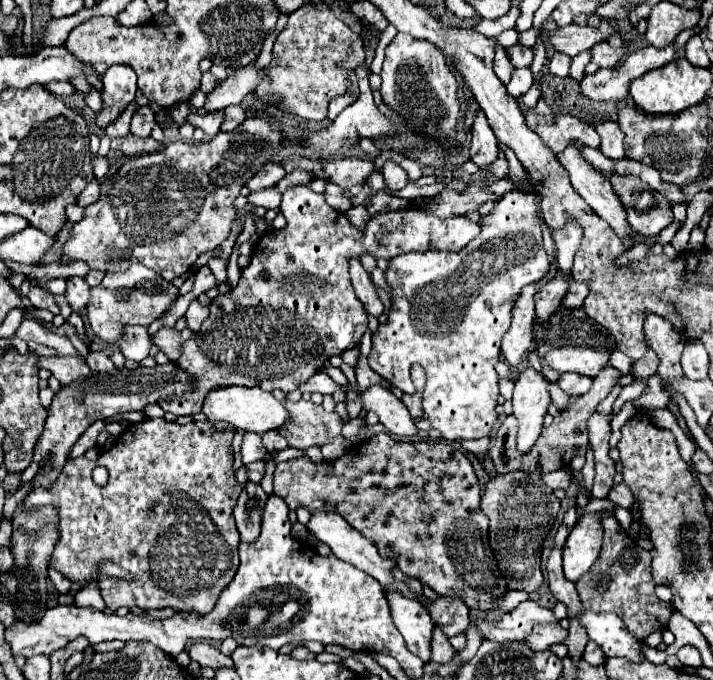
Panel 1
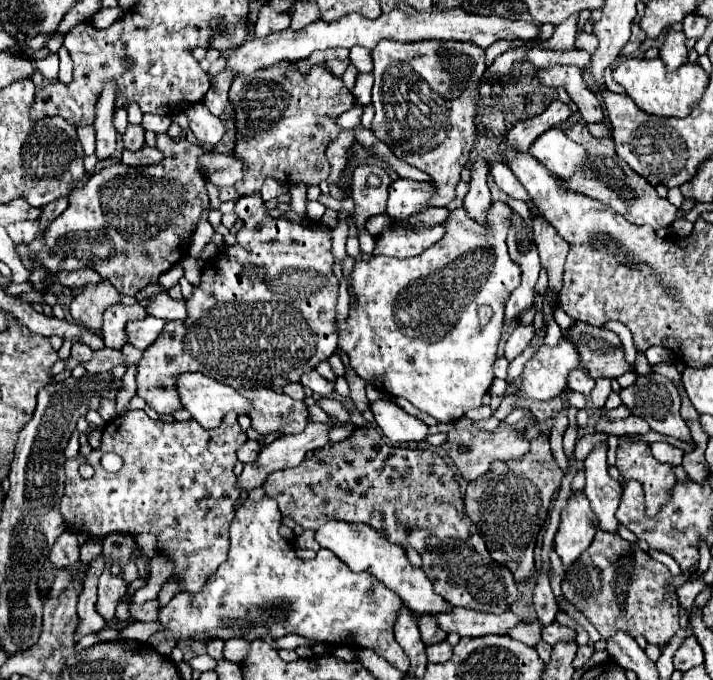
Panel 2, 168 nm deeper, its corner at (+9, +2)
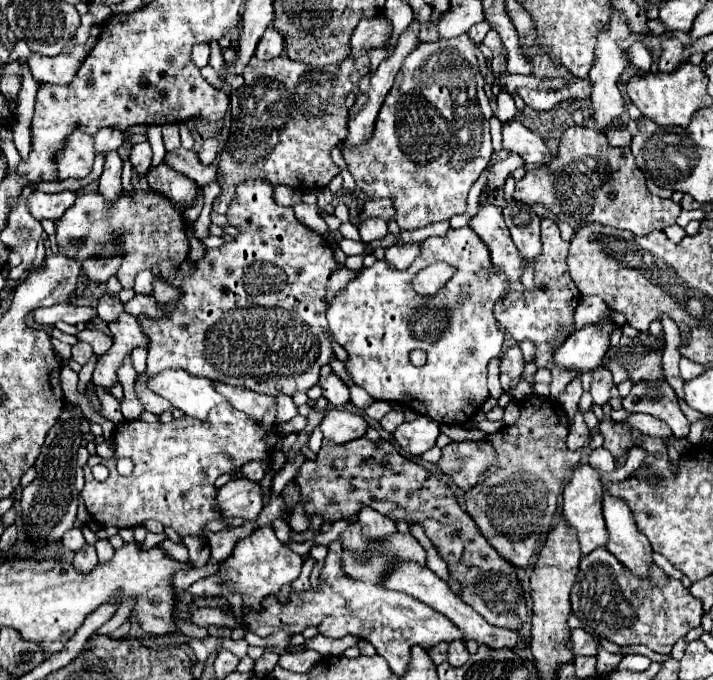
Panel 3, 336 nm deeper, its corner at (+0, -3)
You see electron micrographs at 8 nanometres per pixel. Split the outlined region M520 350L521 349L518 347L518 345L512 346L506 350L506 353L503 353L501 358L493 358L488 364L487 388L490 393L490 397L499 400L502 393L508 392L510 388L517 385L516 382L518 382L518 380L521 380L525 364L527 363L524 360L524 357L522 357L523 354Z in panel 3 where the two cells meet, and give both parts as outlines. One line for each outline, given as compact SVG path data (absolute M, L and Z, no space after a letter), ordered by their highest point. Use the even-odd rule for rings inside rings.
M518 345L512 346L503 353L500 360L500 382L504 392L516 386L521 380L526 361Z
M493 358L487 366L487 388L490 397L496 400L504 393L500 382L500 360L501 358Z

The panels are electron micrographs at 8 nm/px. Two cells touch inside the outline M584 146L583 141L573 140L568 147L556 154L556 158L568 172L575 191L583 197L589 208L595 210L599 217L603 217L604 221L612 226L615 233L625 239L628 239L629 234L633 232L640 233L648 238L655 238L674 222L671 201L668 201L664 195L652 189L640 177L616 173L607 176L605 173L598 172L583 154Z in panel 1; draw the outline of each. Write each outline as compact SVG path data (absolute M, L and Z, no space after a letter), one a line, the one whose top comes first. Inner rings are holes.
M573 140L568 147L565 147L560 153L556 154L556 158L560 165L568 172L570 182L575 191L583 197L584 202L589 205L589 208L595 210L599 217L603 217L608 225L612 226L615 233L621 238L628 239L629 234L633 233L632 226L626 220L626 212L624 206L621 205L620 199L612 192L612 185L609 181L609 176L605 173L598 172L587 157L583 154L585 143L579 140Z
M611 173L609 181L612 185L612 192L617 195L621 205L624 206L626 220L632 226L633 232L640 233L648 238L655 238L674 222L671 201L668 201L659 191L652 189L640 177Z

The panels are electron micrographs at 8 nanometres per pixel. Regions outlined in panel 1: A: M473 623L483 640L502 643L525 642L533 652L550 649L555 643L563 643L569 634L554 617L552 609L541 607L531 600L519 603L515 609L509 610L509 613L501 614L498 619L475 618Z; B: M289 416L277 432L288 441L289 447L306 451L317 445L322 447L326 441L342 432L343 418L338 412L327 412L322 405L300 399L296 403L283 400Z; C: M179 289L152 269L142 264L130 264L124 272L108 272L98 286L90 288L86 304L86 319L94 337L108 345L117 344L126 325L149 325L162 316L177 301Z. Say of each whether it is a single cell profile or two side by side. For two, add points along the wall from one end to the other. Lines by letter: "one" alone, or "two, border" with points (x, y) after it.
A: two, border (558, 623), (538, 623), (529, 632), (525, 641)
B: one
C: one

